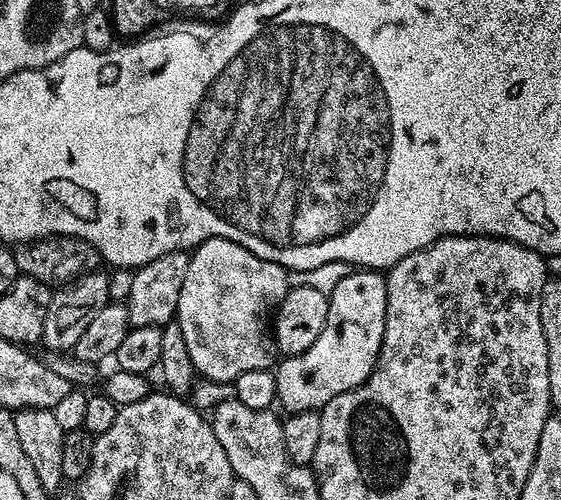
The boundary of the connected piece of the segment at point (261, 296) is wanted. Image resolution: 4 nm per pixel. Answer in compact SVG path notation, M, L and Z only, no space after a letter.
M212 238L193 248L180 289L176 320L183 330L195 372L211 383L230 385L242 373L252 373L252 369L271 370L276 363L272 320L290 288L287 268L256 257L256 253L233 243L231 239Z

